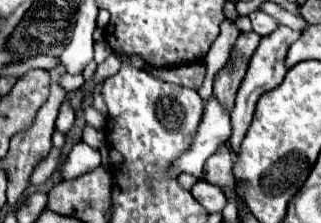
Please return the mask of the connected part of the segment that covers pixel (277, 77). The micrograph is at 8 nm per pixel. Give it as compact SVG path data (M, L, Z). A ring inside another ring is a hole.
M278 26L274 30L274 34L268 34L260 40L260 46L258 50L254 52L254 58L250 60L250 70L246 72L246 78L242 80L242 86L238 90L238 96L236 96L236 106L232 110L234 114L234 138L230 138L230 146L234 152L238 152L240 148L240 142L252 122L252 116L254 116L254 108L256 108L256 102L258 98L264 94L264 92L270 92L272 88L276 88L282 80L284 80L284 74L286 74L286 66L284 66L284 58L286 58L286 52L290 48L290 44L294 40L300 38L302 32L298 30L292 30L292 28L286 28L286 26Z

